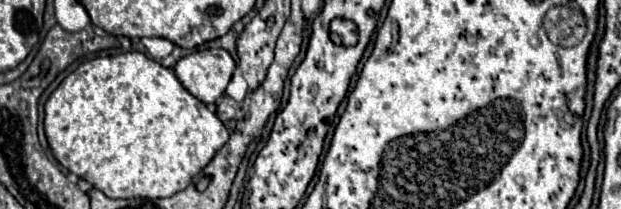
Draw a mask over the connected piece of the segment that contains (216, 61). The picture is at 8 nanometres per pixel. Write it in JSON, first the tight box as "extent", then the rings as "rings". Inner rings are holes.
{"extent":[174,49,236,103],"rings":[[[200,49],[174,67],[180,83],[204,103],[216,103],[226,93],[234,69],[236,63],[224,49]]]}

